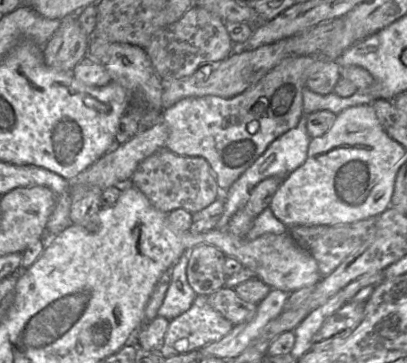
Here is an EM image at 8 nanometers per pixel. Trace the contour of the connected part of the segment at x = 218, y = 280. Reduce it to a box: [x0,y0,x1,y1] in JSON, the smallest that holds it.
[186,244,226,296]

